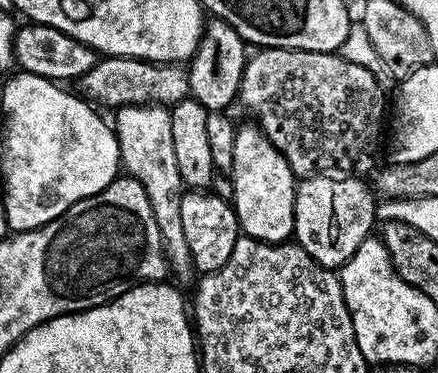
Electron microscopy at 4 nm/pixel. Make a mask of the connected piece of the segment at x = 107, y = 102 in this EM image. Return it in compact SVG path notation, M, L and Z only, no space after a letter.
M101 57L79 79L78 85L93 103L101 102L104 106L112 106L111 108L149 104L171 108L183 98L189 97L188 71L183 65L175 62L147 62L141 58Z

